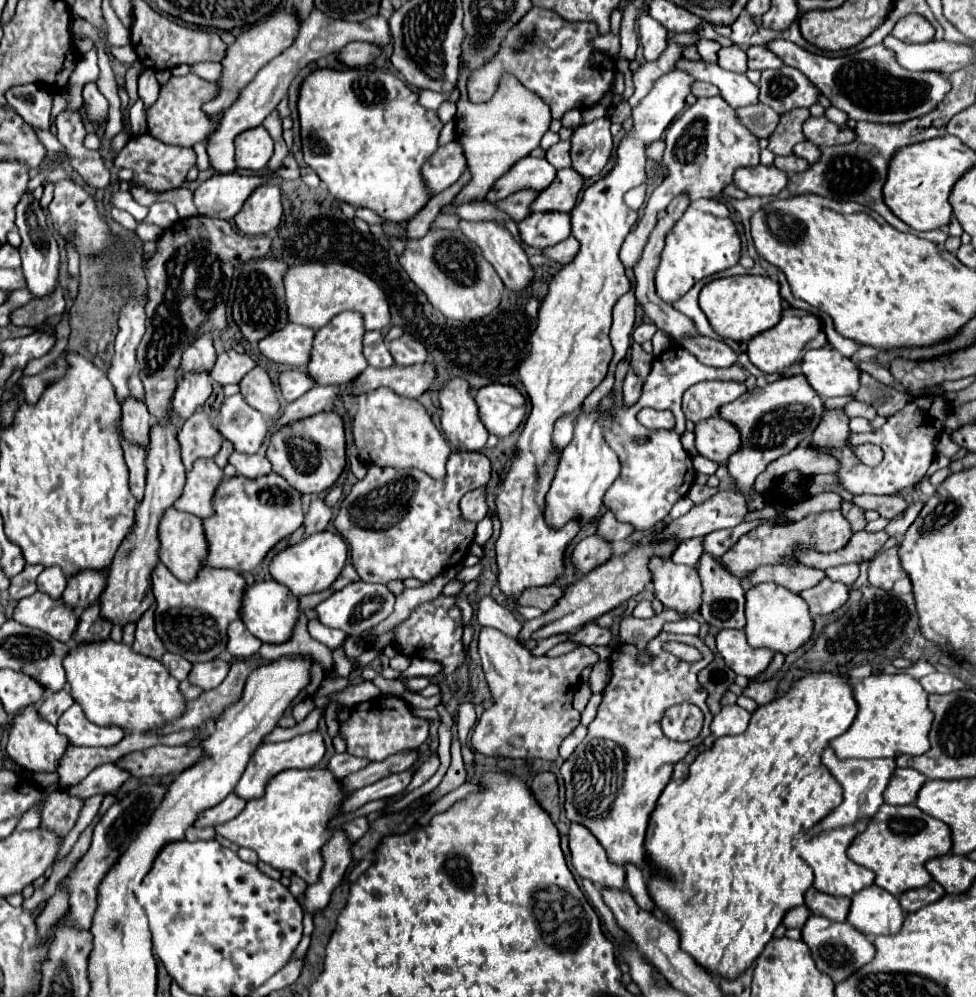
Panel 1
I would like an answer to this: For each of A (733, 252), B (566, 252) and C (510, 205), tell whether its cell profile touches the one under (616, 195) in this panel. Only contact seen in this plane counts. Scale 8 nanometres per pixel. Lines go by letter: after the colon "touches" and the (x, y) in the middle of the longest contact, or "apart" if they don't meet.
A: apart
B: touches (578, 249)
C: apart

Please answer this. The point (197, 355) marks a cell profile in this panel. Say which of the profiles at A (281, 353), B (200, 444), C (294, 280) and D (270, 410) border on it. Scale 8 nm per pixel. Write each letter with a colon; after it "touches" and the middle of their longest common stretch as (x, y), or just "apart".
A: apart
B: apart
C: apart
D: apart

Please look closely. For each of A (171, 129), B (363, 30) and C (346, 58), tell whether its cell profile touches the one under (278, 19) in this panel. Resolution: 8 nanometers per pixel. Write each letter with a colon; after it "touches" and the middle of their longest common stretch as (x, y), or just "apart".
A: touches (211, 100)
B: touches (262, 67)
C: apart

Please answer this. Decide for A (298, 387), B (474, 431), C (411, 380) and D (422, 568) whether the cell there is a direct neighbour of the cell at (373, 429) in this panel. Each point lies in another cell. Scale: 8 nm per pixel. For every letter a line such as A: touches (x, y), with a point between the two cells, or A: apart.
A: apart
B: touches (446, 440)
C: touches (391, 389)
D: touches (416, 468)

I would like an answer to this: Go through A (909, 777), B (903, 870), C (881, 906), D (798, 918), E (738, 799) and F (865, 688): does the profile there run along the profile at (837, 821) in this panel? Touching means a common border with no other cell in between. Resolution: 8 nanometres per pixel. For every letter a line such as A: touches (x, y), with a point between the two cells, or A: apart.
A: touches (886, 785)
B: touches (854, 839)
C: touches (861, 890)
D: apart
E: touches (821, 818)
F: touches (858, 758)

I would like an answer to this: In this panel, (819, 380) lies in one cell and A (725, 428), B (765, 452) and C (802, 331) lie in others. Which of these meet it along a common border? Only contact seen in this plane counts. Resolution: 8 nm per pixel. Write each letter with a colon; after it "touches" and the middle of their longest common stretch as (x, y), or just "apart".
A: apart
B: touches (811, 387)
C: touches (809, 350)

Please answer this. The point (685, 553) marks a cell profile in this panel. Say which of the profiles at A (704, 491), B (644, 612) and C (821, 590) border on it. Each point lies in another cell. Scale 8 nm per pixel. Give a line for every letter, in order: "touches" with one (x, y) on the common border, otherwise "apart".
A: apart
B: apart
C: apart

